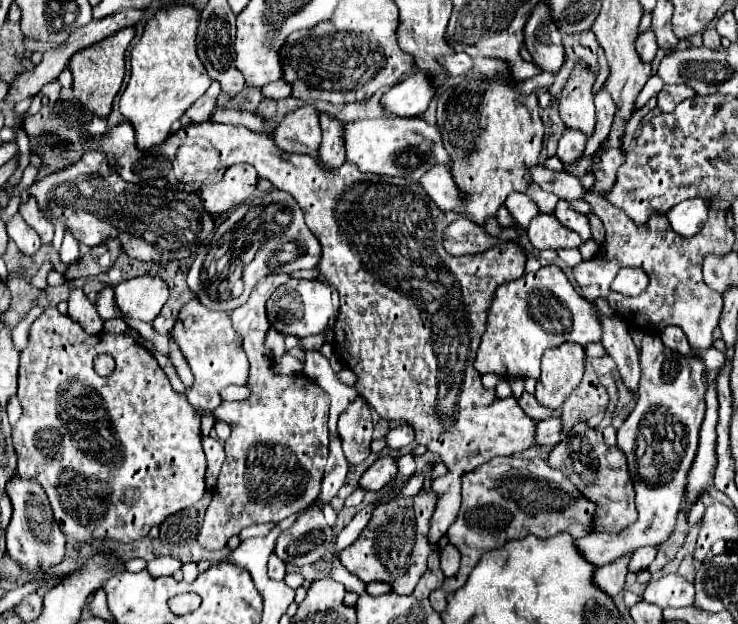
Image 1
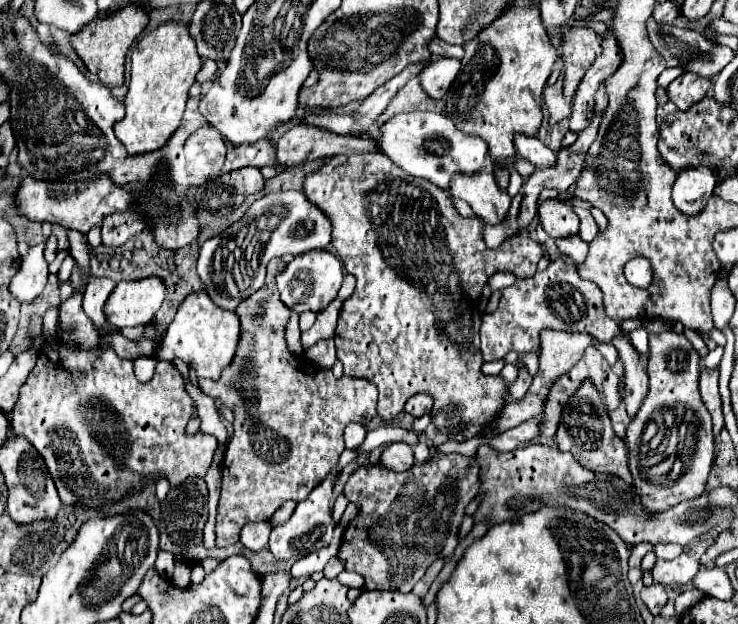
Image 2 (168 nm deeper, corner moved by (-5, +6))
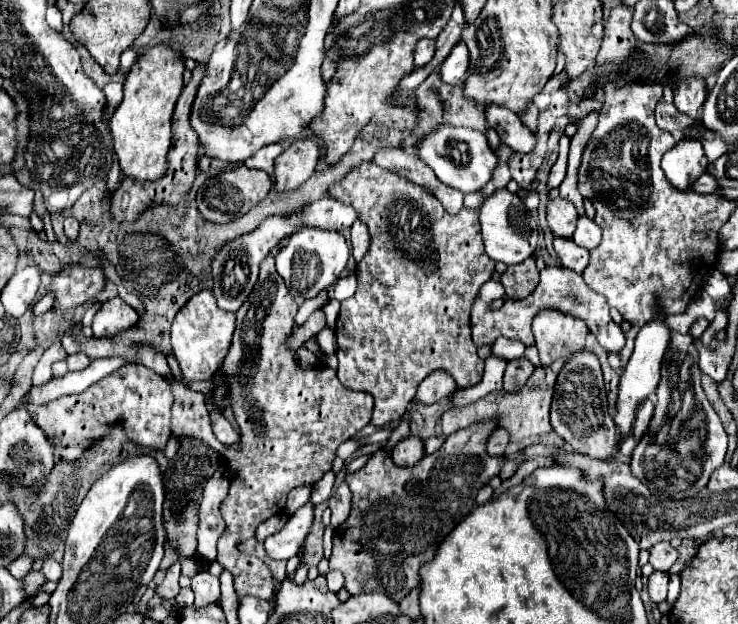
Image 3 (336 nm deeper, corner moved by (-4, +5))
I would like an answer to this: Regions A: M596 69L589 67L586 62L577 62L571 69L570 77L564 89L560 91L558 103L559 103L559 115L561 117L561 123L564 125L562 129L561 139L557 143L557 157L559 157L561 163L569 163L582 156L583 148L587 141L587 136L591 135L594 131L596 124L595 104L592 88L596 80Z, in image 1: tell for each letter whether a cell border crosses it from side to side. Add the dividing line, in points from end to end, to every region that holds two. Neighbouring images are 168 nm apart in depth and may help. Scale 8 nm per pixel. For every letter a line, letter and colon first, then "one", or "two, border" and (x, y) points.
A: two, border (564, 126), (579, 128), (587, 135)

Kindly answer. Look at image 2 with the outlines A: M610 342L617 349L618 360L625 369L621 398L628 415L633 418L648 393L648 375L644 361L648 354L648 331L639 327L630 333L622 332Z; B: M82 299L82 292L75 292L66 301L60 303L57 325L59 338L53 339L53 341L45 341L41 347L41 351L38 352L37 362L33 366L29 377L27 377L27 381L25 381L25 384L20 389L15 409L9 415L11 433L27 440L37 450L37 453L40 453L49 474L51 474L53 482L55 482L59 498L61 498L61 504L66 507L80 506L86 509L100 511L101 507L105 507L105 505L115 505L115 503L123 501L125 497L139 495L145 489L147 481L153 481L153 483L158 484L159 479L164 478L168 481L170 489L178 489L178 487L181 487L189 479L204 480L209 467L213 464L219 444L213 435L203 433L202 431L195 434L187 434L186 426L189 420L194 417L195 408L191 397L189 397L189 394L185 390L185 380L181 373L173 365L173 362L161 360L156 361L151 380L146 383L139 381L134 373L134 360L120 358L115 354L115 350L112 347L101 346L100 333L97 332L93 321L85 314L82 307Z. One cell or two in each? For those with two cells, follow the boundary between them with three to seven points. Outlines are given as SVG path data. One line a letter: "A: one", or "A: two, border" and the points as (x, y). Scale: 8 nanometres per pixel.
A: two, border (628, 333), (630, 343), (643, 358)
B: two, border (59, 338), (66, 342), (86, 347), (100, 344)

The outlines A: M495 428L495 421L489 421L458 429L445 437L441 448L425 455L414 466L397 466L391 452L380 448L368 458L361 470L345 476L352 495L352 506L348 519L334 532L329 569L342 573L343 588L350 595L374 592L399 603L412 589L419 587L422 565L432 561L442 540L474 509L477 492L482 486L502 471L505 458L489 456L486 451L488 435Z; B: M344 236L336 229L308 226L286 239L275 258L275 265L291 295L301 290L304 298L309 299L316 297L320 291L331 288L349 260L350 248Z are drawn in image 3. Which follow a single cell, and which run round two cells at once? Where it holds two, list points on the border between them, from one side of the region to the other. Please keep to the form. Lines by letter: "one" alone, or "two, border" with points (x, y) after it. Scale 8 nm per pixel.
A: one
B: one

